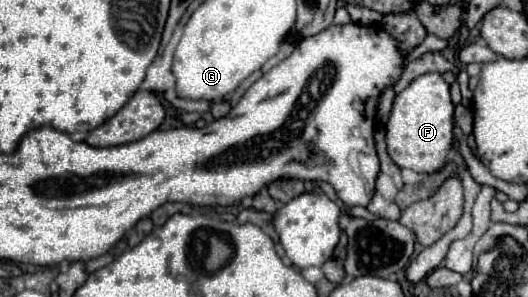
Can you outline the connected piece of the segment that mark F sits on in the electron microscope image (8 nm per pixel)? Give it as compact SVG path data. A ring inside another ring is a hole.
M438 72L422 74L394 98L392 112L386 122L388 154L400 168L410 168L414 172L426 174L438 172L438 168L446 164L446 156L452 148L452 130L454 104L450 100L450 86Z

